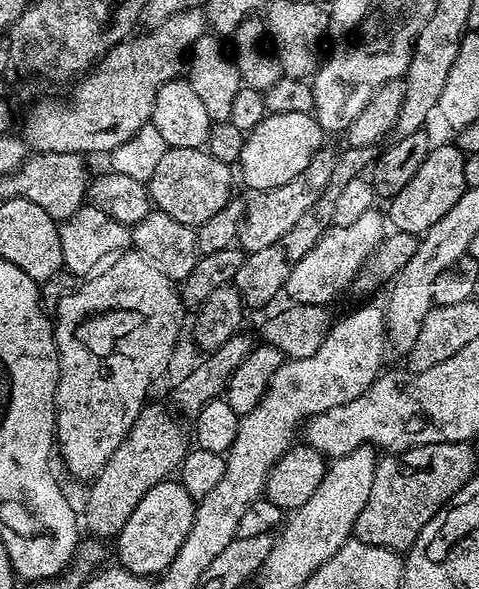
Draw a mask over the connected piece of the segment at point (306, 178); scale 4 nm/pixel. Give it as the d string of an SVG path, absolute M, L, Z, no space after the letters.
M328 146L321 147L320 151L314 154L310 166L302 170L302 174L290 178L290 182L285 182L282 186L274 186L265 192L255 193L251 197L253 200L249 199L246 204L246 219L238 237L239 247L245 253L249 253L263 250L273 242L278 242L278 238L282 238L286 230L293 228L294 222L298 222L298 218L302 218L302 214L306 214L306 210L314 206L314 202L318 202L334 174L337 159L335 151L332 153Z

